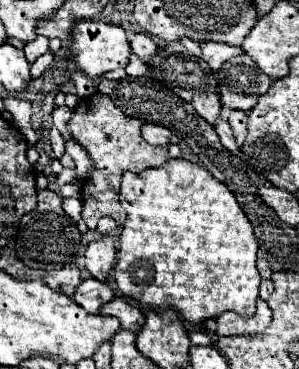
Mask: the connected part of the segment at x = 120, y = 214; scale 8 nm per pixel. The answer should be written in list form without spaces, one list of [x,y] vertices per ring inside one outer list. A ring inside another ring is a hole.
[[[95,93],[91,97],[83,97],[79,105],[73,109],[71,119],[67,121],[67,129],[73,139],[89,153],[93,161],[93,171],[81,183],[81,201],[83,201],[83,221],[89,229],[97,229],[97,221],[105,215],[113,217],[119,225],[125,223],[127,213],[119,203],[119,185],[125,171],[143,171],[147,167],[159,167],[167,163],[169,151],[167,147],[153,147],[141,137],[141,125],[137,117],[127,117],[115,103],[103,95]]]

